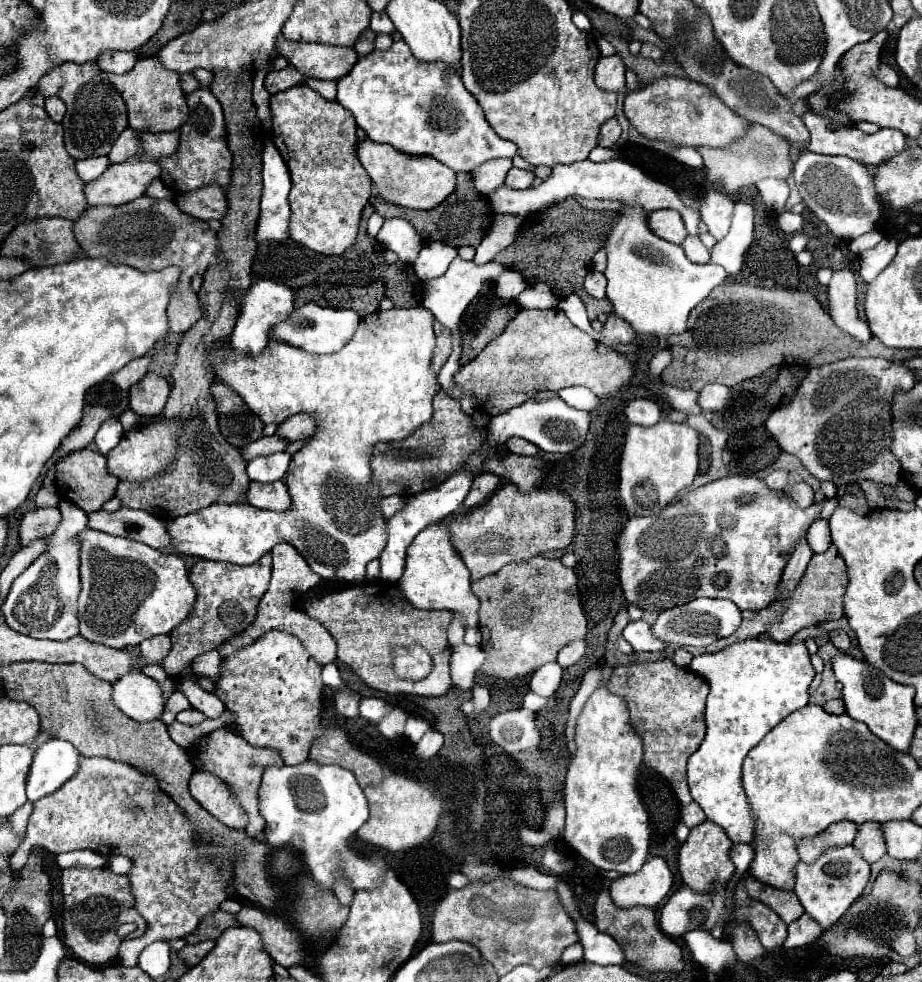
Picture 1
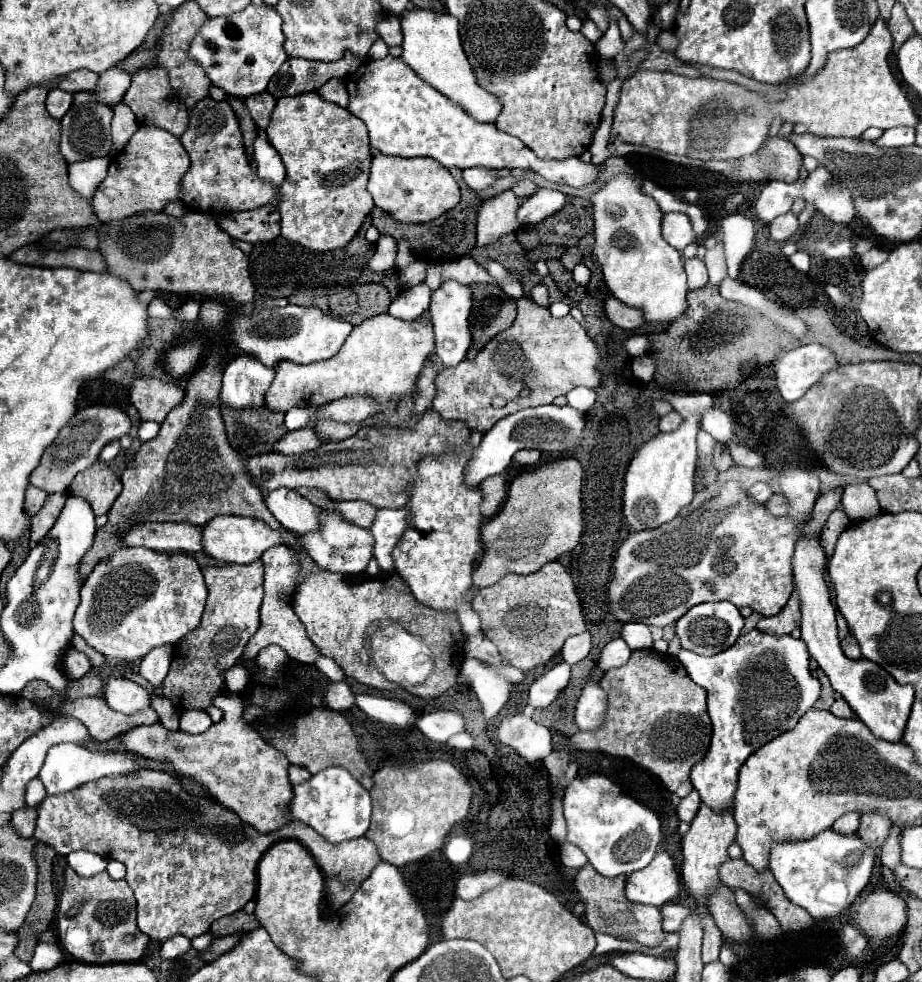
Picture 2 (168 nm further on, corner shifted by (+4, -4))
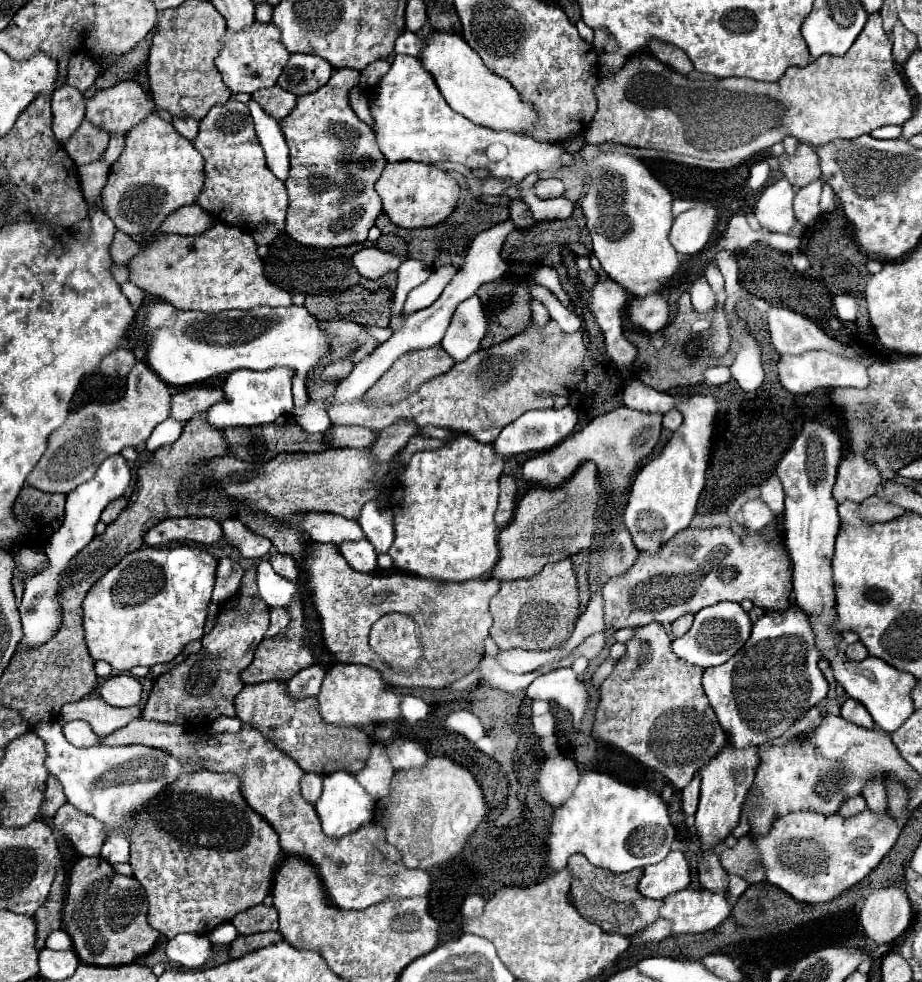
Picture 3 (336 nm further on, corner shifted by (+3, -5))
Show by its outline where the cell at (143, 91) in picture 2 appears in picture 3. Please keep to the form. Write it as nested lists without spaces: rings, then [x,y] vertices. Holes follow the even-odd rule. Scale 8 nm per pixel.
[[[172,117],[172,125],[174,129],[186,137],[186,139],[194,139],[196,133],[198,133],[198,121],[196,119],[186,119],[186,117]]]

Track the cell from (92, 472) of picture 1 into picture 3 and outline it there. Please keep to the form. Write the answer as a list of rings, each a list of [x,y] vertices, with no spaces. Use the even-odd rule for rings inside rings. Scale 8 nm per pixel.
[[[126,495],[114,499],[114,501],[102,511],[102,521],[104,521],[104,523],[112,523],[112,521],[120,515],[120,511],[122,511],[126,505],[128,505],[128,497],[126,497]]]

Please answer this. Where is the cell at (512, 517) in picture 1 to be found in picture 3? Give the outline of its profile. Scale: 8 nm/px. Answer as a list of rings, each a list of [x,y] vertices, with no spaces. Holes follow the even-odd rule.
[[[592,461],[582,463],[566,483],[554,489],[532,485],[518,501],[514,519],[498,535],[500,559],[492,569],[492,577],[498,581],[532,577],[540,573],[544,565],[568,559],[570,555],[588,549],[592,543],[598,501],[596,465]]]

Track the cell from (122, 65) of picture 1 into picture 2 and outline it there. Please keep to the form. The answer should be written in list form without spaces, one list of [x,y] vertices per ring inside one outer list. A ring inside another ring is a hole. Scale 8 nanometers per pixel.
[[[113,66],[105,74],[99,74],[99,82],[97,88],[93,90],[93,96],[97,102],[113,108],[123,102],[123,96],[129,90],[129,86],[131,86],[131,74]]]

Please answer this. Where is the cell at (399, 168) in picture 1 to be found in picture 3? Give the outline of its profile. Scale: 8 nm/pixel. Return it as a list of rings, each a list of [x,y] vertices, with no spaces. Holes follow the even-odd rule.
[[[400,161],[386,163],[382,177],[376,181],[376,191],[382,199],[384,213],[404,229],[414,227],[432,227],[444,221],[456,207],[460,197],[460,185],[454,177],[442,171],[436,165],[416,163],[416,161]]]

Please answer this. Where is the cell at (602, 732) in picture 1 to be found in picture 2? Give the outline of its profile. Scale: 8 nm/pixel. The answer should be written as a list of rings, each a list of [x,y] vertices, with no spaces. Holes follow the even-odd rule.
[[[603,774],[575,778],[565,790],[565,820],[569,844],[579,846],[591,866],[603,876],[629,876],[655,858],[661,844],[661,820],[647,806],[629,798]]]

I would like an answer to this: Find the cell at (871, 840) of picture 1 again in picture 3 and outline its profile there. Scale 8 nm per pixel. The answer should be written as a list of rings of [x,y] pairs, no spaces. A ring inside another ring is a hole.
[[[872,781],[872,783],[868,783],[862,795],[864,795],[870,811],[874,811],[874,813],[886,813],[886,811],[888,811],[886,787],[884,787],[882,781]]]

